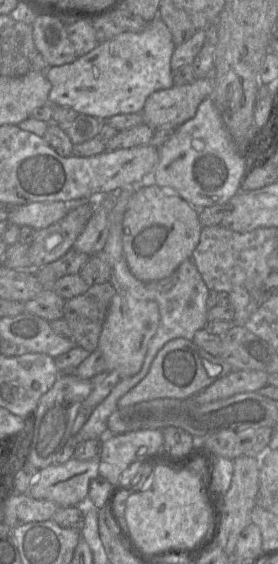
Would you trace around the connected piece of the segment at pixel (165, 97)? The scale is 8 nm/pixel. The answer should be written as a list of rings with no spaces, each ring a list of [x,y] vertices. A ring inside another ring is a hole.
[[[211,76],[197,78],[194,82],[173,85],[171,88],[157,90],[145,101],[142,116],[143,123],[158,127],[179,127],[192,119],[200,103],[212,97],[213,81]]]

